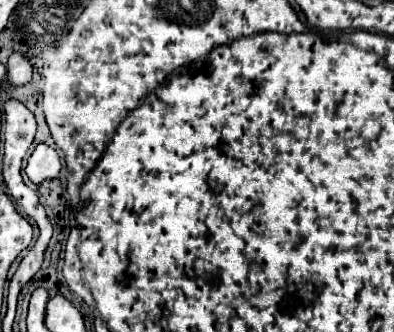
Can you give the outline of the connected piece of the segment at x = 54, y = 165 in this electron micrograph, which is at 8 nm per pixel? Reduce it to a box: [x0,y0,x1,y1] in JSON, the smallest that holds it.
[27,144,61,184]

